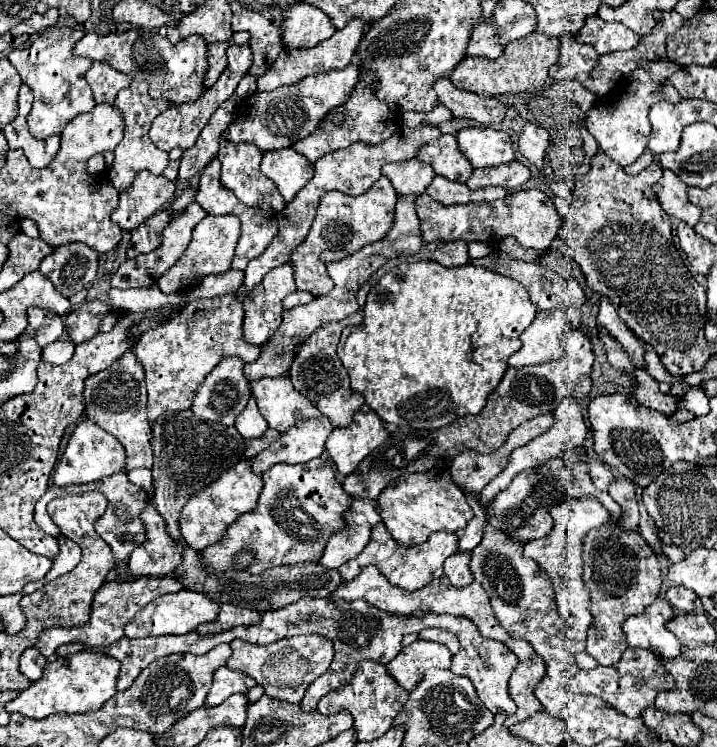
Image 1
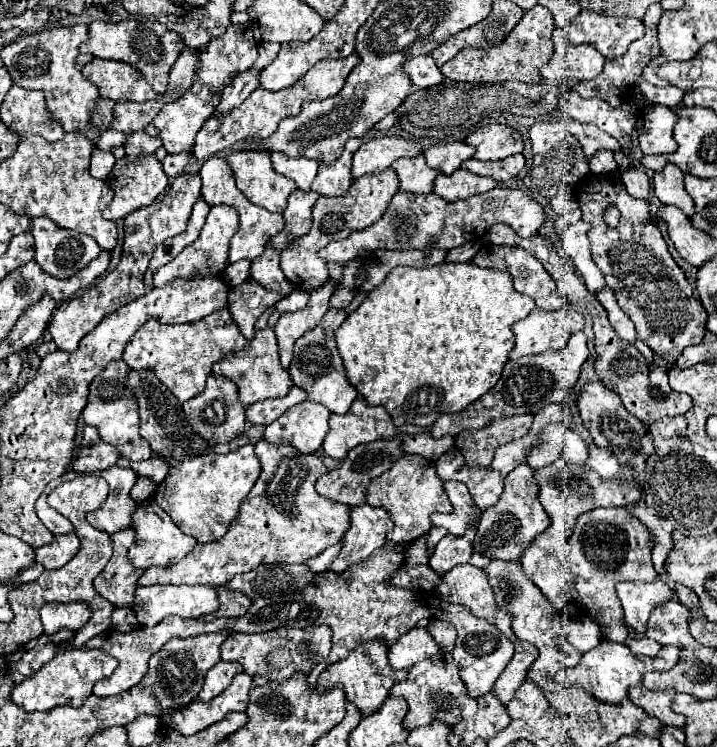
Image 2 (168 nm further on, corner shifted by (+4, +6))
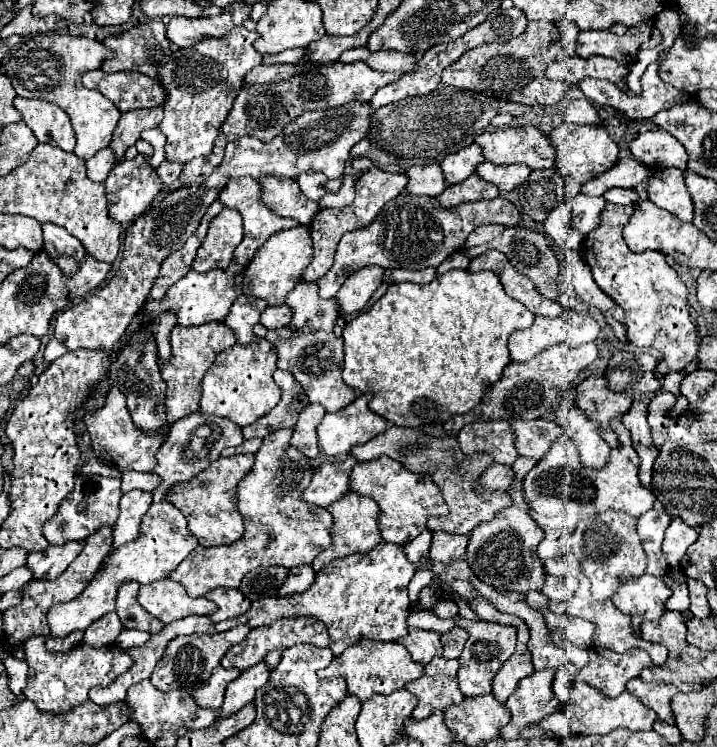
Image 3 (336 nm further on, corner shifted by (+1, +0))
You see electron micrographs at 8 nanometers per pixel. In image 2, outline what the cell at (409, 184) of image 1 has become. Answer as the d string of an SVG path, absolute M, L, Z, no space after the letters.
M421 156L415 158L401 158L397 162L393 162L391 166L401 182L401 190L411 192L411 194L429 194L433 192L433 184L439 172L435 172L435 168L427 166L427 162Z

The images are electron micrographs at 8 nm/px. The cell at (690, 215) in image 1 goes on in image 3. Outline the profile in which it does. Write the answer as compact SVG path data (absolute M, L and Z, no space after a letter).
M678 168L654 170L648 178L648 198L658 208L672 212L682 222L692 222L694 206L684 184L684 172Z

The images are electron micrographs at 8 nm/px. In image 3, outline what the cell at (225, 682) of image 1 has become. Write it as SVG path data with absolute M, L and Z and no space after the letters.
M214 668L210 680L200 686L196 692L194 692L194 700L198 706L202 708L210 708L210 710L218 710L222 706L222 700L224 700L224 690L228 686L228 682L236 680L240 676L240 672L236 668Z

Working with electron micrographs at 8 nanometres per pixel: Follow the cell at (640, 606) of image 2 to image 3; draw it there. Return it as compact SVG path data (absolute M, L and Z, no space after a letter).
M642 576L622 584L622 590L612 598L620 612L640 616L642 620L656 620L664 614L666 602L672 596L670 588L656 576Z

